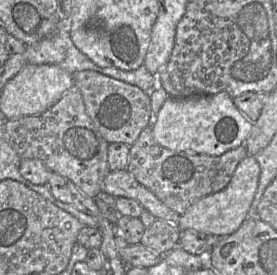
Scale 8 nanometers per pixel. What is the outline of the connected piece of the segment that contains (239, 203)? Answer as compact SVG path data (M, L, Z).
M247 156L237 166L233 177L226 188L216 193L202 197L193 203L181 215L178 226L182 230L194 229L200 232L227 236L234 233L249 217L260 176L260 166L254 156Z

